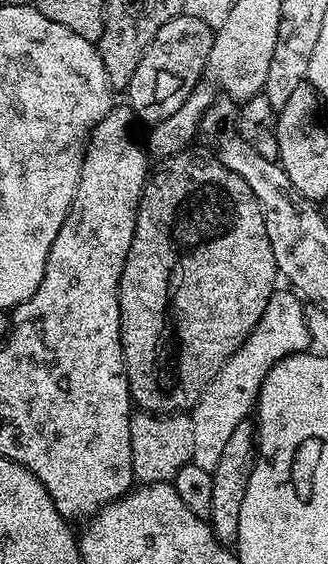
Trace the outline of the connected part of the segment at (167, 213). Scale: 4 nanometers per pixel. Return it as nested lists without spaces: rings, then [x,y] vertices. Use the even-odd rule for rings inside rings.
[[[184,152],[183,164],[179,168],[175,166],[173,159],[169,158],[169,168],[175,170],[169,170],[165,174],[157,170],[143,185],[143,195],[137,212],[137,228],[133,232],[133,244],[129,248],[129,256],[125,260],[125,268],[119,281],[121,348],[127,383],[131,389],[131,401],[140,411],[149,414],[182,414],[194,410],[204,390],[215,379],[217,372],[221,372],[229,356],[233,356],[233,352],[241,348],[249,332],[253,332],[257,320],[261,320],[265,312],[265,304],[269,304],[277,289],[273,247],[269,245],[269,236],[265,236],[265,220],[261,216],[257,196],[253,196],[249,184],[245,184],[245,180],[241,180],[237,172],[229,172],[229,168],[219,162],[215,161],[211,166],[205,164],[202,153]],[[181,244],[197,246],[197,258],[203,262],[205,288],[209,290],[203,292],[203,300],[207,302],[203,314],[207,310],[209,326],[199,328],[199,338],[185,338],[187,356],[183,356],[183,338],[177,322],[177,306],[175,302],[163,302],[165,280]]]

